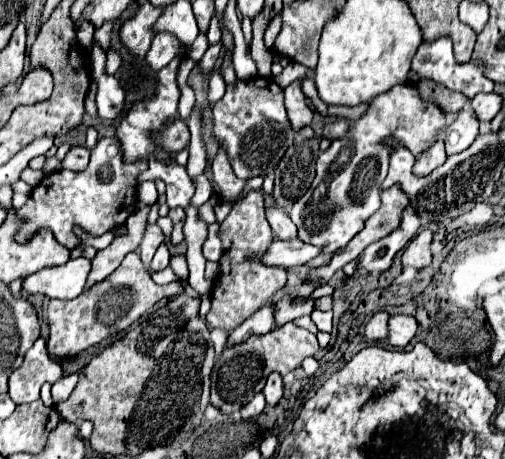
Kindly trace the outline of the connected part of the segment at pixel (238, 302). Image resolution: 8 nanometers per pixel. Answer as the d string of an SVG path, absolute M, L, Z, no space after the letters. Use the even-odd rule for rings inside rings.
M254 190L244 200L234 204L232 212L226 216L220 228L222 228L220 240L224 242L226 250L224 250L224 260L220 260L220 276L212 290L212 308L206 314L206 322L214 328L234 330L248 316L252 316L252 312L268 304L270 298L286 284L286 270L264 266L256 260L246 260L246 256L264 252L272 242L270 224L264 218L264 198L260 192Z

